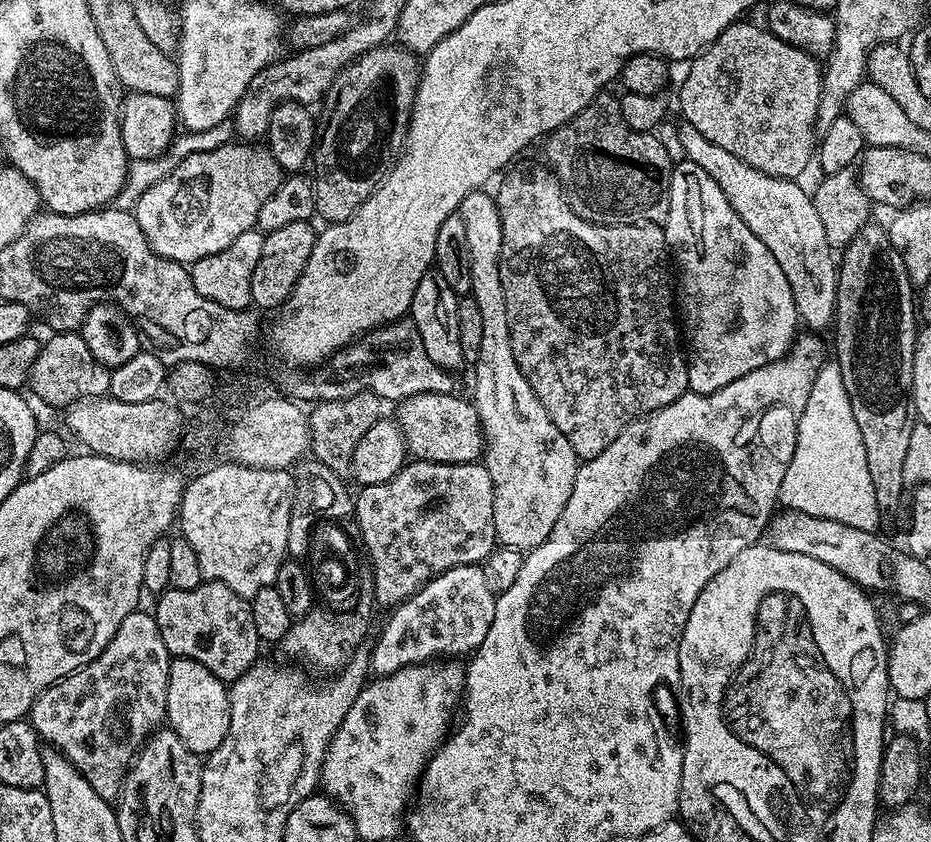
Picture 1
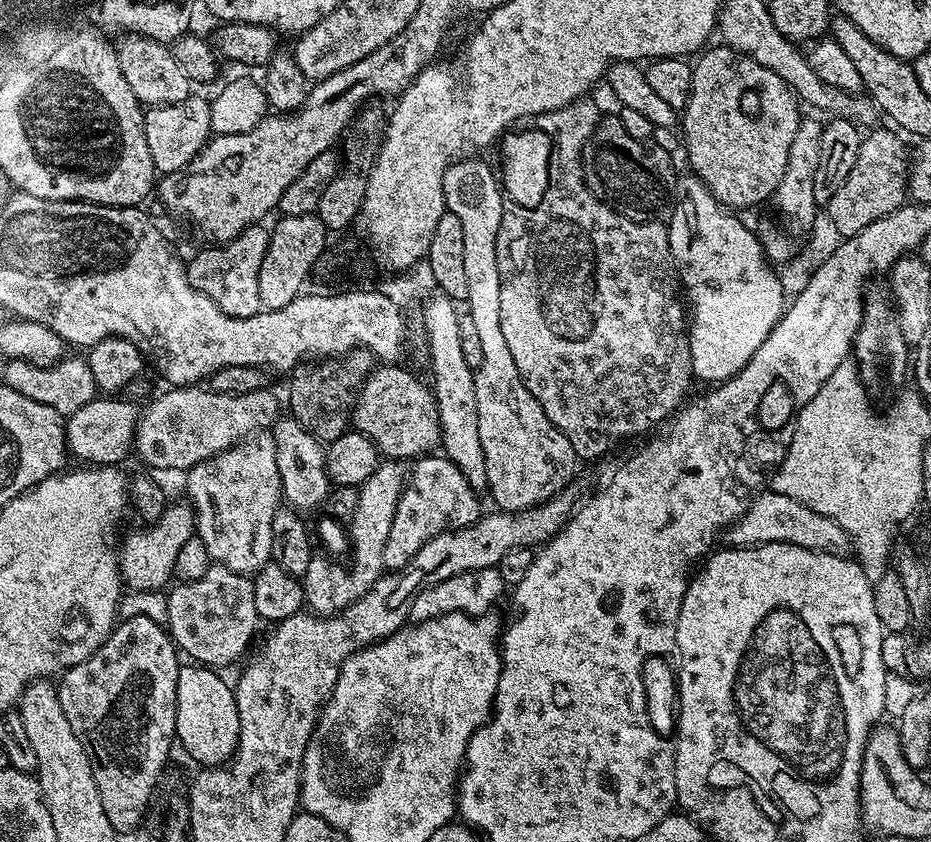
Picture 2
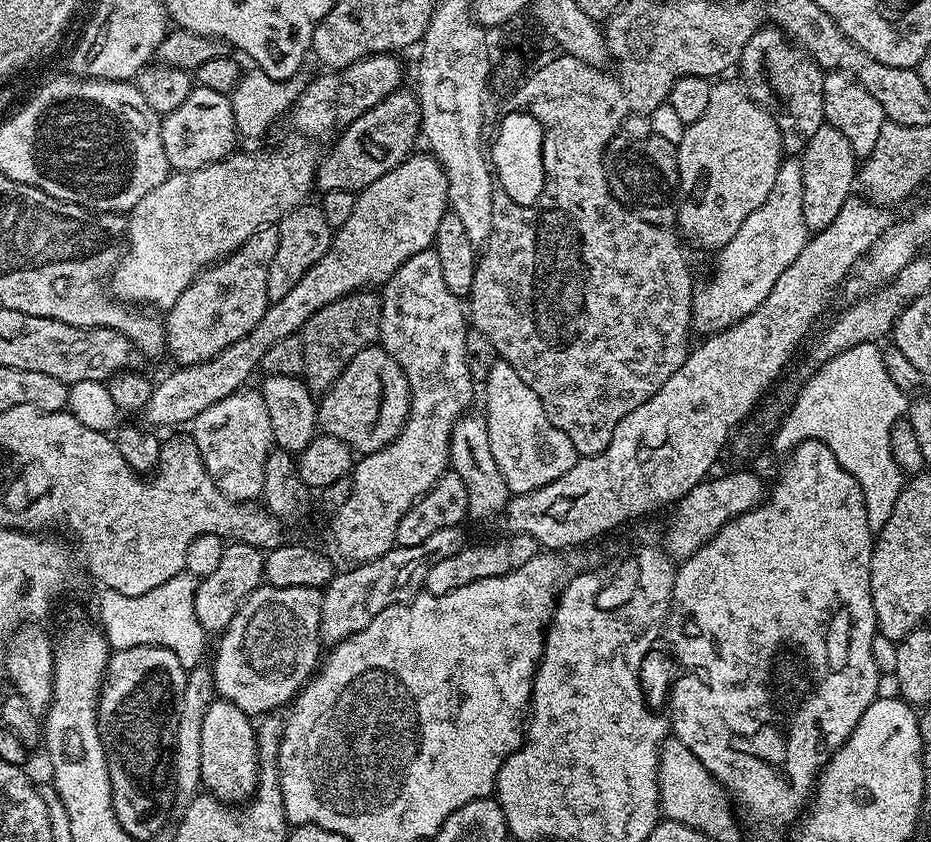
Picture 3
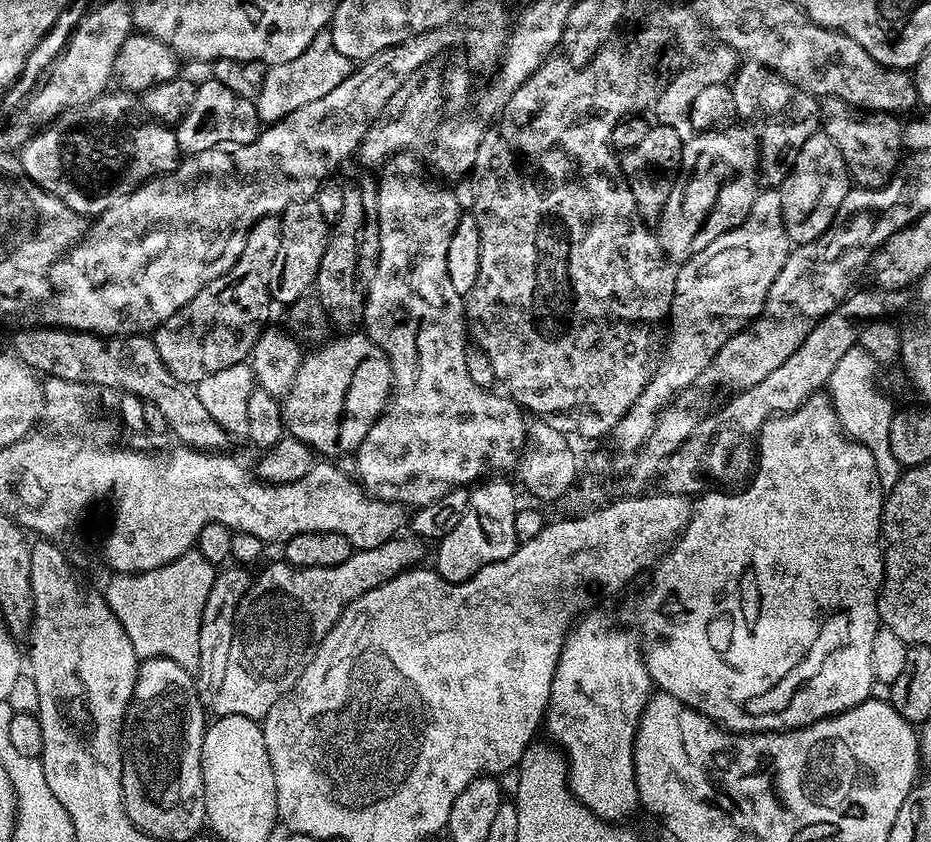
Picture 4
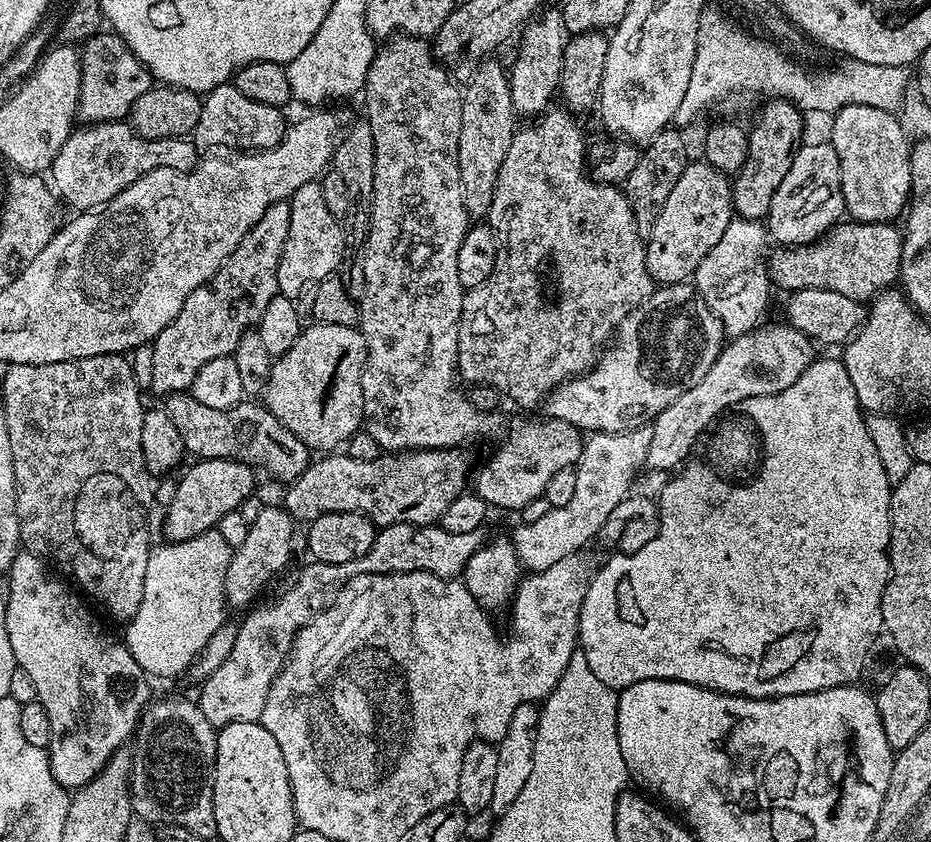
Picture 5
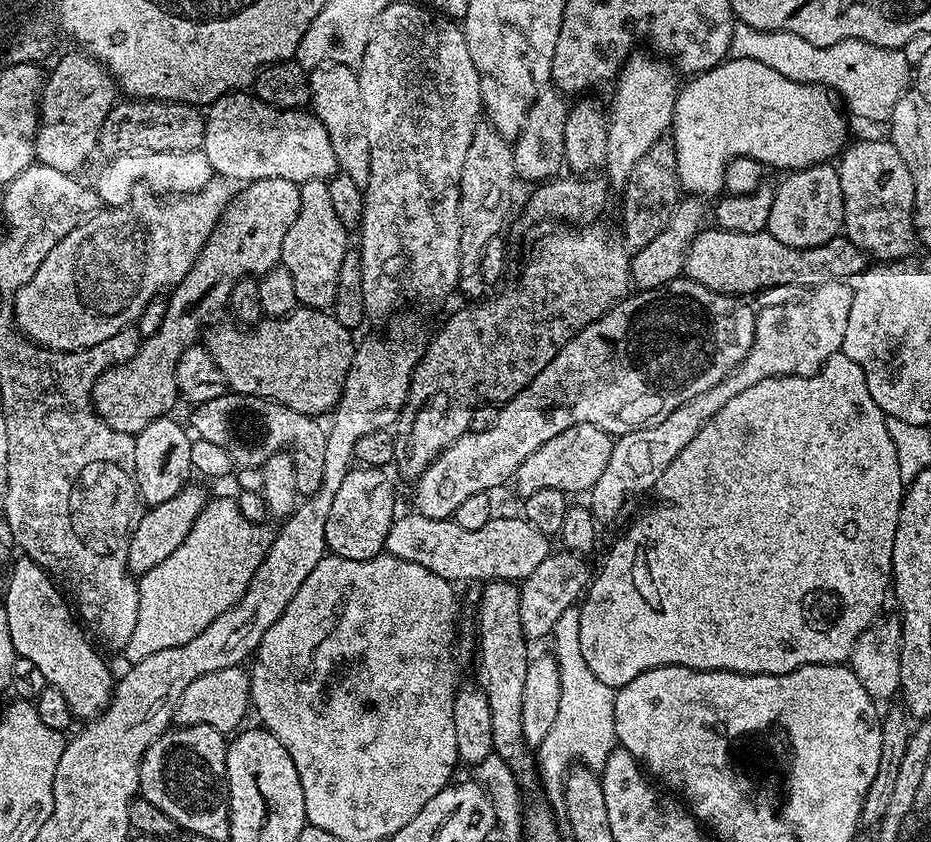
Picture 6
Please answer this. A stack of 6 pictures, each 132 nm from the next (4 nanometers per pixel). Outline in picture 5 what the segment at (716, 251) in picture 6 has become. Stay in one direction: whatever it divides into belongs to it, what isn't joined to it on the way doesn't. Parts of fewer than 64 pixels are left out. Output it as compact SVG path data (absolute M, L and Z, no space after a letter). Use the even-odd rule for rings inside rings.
M892 222L844 223L837 223L831 231L810 244L777 247L775 249L777 252L773 256L771 253L767 257L769 281L775 287L777 284L778 287L785 288L785 293L788 294L803 288L817 288L818 290L834 290L838 294L846 294L846 298L854 298L861 302L871 301L880 293L889 291L900 278L900 263L902 262L902 248L904 246L901 229Z

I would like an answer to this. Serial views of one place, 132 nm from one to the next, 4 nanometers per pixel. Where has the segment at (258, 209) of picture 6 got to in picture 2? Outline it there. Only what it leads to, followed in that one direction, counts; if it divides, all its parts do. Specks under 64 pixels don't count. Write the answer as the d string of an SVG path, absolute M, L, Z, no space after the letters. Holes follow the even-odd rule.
M249 226L227 244L204 246L208 248L202 249L192 261L187 261L190 282L234 318L250 318L258 314L262 310L258 298L258 270L262 270L262 258L266 258L269 235L267 227Z

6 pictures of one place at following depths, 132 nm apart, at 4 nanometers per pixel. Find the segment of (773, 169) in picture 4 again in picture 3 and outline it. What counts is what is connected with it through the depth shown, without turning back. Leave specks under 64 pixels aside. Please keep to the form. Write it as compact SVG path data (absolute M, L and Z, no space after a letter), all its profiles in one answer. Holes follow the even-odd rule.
M760 26L742 50L739 72L742 87L753 102L776 117L785 153L792 158L799 157L810 138L814 138L815 132L826 122L822 106L825 69L814 63L803 48L789 40L781 28Z

